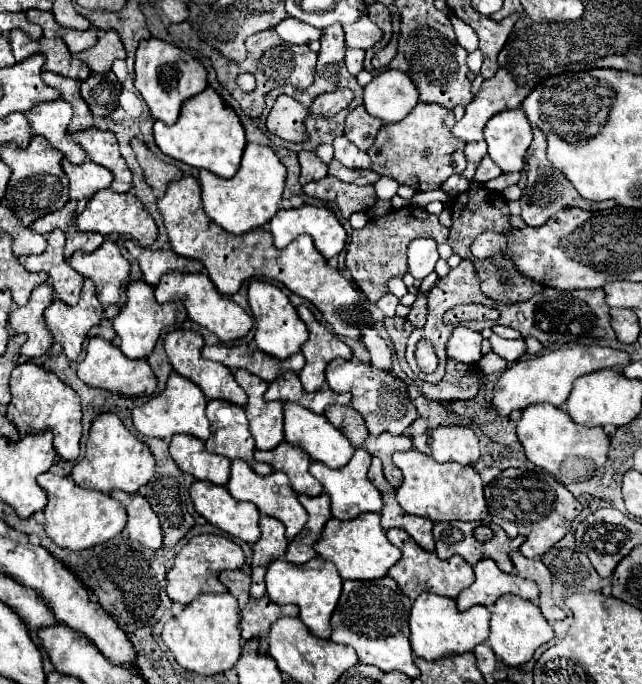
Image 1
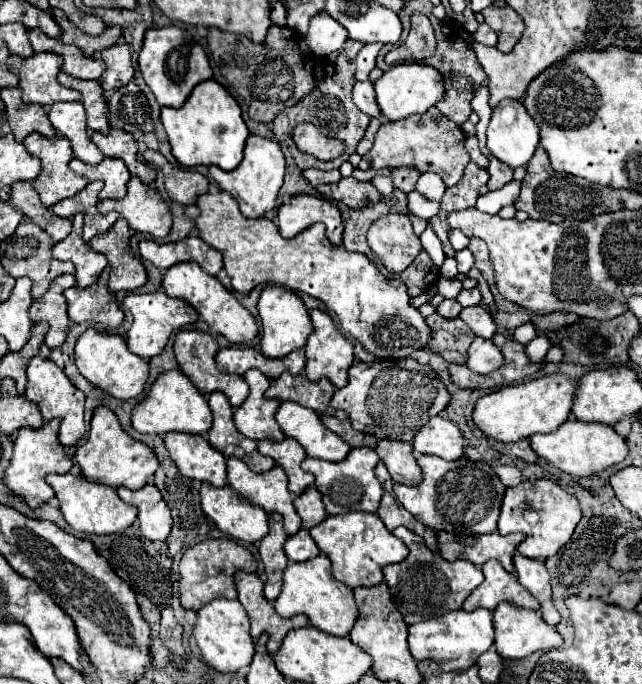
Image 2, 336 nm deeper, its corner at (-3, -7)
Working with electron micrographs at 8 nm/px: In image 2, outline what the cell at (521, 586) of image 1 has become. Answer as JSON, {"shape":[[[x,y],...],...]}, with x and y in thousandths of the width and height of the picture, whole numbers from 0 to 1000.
{"shape":[[[757,820],[751,826],[751,835],[757,846],[748,852],[745,861],[738,861],[729,870],[720,887],[723,893],[738,893],[745,887],[766,893],[779,879],[794,879],[816,890],[841,890],[838,876],[829,873],[826,864],[813,858],[807,846],[798,838],[791,838],[776,820]]]}

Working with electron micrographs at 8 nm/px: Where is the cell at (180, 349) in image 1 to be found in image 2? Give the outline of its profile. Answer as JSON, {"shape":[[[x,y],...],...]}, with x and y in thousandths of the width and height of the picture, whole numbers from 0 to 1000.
{"shape":[[[277,484],[274,493],[271,493],[271,519],[274,519],[274,528],[277,528],[277,537],[283,539],[287,548],[293,548],[293,554],[305,563],[305,569],[324,580],[324,575],[333,575],[333,572],[346,572],[358,592],[361,595],[371,595],[380,589],[383,577],[386,577],[386,563],[380,557],[380,551],[374,548],[355,548],[355,545],[343,545],[336,539],[336,516],[340,516],[340,501],[336,496],[327,490],[327,487],[315,487],[315,484]]]}

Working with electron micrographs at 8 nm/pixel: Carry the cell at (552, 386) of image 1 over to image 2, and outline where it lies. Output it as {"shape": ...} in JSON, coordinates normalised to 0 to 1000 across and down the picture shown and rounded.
{"shape":[[[875,545],[847,548],[832,557],[819,557],[798,566],[782,566],[769,575],[760,575],[741,586],[735,613],[754,636],[782,645],[801,648],[832,633],[863,633],[888,607],[894,589],[894,569],[897,557],[879,551]]]}

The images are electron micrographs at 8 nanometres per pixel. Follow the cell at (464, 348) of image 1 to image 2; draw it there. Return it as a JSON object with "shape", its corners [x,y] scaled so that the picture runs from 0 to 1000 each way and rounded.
{"shape":[[[741,493],[732,504],[732,513],[729,513],[729,537],[738,542],[738,545],[748,545],[748,548],[760,548],[773,539],[779,539],[785,531],[785,522],[782,522],[782,513],[763,499],[763,496],[751,496],[751,493]]]}

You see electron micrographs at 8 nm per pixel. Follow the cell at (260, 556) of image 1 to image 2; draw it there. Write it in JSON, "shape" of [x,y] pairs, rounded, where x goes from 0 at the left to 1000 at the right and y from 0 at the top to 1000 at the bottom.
{"shape":[[[424,750],[417,756],[417,768],[421,768],[421,779],[405,791],[405,814],[414,826],[414,858],[411,858],[411,870],[421,882],[430,879],[430,873],[436,870],[439,861],[439,841],[442,832],[449,826],[449,814],[442,808],[442,794],[449,788],[442,770],[439,770],[439,753],[436,750]]]}

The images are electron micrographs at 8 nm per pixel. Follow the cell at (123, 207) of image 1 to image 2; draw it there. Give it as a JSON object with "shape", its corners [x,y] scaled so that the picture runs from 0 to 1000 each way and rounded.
{"shape":[[[215,259],[199,268],[199,282],[190,291],[162,291],[153,297],[159,314],[184,308],[202,335],[231,341],[240,349],[255,349],[268,332],[268,314],[259,294],[237,270],[224,270]]]}

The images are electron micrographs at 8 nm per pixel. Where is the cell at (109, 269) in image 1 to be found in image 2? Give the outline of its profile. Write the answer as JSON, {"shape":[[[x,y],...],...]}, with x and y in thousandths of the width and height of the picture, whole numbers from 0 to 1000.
{"shape":[[[184,320],[165,341],[156,341],[146,349],[140,349],[140,361],[146,367],[153,367],[153,370],[162,370],[168,376],[171,387],[174,387],[168,423],[178,425],[178,428],[181,425],[209,425],[209,423],[215,423],[215,420],[221,420],[227,414],[227,393],[224,393],[221,382],[199,373],[199,358],[196,358],[199,346],[202,346],[202,332],[199,332],[196,320]]]}

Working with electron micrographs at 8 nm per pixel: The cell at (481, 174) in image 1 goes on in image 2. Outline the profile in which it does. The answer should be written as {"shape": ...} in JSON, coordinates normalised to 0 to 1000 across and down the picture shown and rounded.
{"shape":[[[763,230],[760,253],[763,253],[763,265],[760,265],[763,279],[779,276],[779,273],[785,273],[788,268],[798,265],[798,247],[788,238],[782,238],[779,232],[773,232],[773,230]]]}

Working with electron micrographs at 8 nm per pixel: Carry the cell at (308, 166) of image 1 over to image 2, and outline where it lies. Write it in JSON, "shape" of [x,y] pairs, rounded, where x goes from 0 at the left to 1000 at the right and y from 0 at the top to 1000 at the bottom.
{"shape":[[[477,247],[474,259],[483,265],[483,270],[498,270],[498,268],[523,268],[533,256],[526,247],[517,250],[498,250],[498,247]]]}

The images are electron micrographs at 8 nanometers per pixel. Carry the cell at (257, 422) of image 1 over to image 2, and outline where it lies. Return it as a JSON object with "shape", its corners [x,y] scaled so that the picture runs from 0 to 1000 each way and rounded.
{"shape":[[[402,539],[383,542],[380,554],[386,560],[386,566],[389,566],[389,577],[364,601],[368,627],[380,639],[389,639],[396,645],[405,645],[405,642],[439,645],[442,633],[436,630],[436,624],[433,624],[433,618],[427,613],[427,604],[430,604],[436,586],[411,580],[411,572],[421,566],[421,554]]]}

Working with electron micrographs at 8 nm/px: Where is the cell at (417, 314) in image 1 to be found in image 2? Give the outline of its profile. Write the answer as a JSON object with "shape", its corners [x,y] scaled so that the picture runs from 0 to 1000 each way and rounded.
{"shape":[[[682,458],[664,463],[673,481],[667,510],[685,516],[698,531],[723,534],[729,525],[729,507],[738,496],[735,481],[720,466],[692,466]]]}

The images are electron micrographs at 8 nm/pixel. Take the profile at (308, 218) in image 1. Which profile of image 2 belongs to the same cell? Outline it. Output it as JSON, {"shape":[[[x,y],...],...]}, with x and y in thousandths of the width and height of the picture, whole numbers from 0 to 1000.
{"shape":[[[458,285],[433,306],[433,332],[445,349],[495,323],[508,329],[508,346],[520,358],[530,358],[536,326],[526,303],[514,294],[489,285]]]}

